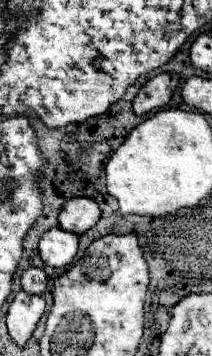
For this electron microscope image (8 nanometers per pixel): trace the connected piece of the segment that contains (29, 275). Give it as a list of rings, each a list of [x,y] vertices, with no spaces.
[[[30,267],[24,271],[22,275],[22,289],[30,295],[42,295],[48,287],[48,275],[44,273],[44,269],[38,267]]]

